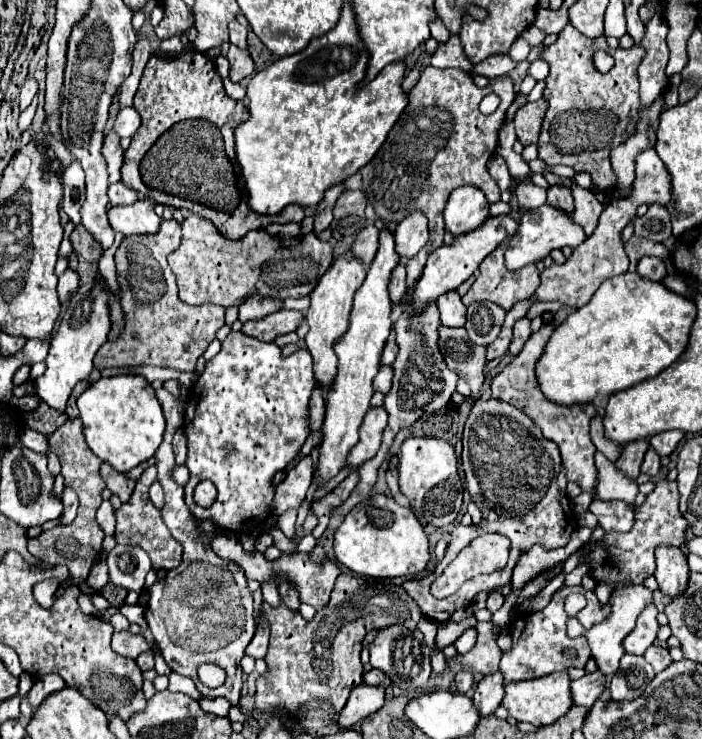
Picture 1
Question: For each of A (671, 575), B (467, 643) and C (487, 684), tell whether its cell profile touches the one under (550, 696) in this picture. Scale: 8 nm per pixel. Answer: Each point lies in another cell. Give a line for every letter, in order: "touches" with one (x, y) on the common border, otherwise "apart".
A: apart
B: apart
C: touches (504, 693)

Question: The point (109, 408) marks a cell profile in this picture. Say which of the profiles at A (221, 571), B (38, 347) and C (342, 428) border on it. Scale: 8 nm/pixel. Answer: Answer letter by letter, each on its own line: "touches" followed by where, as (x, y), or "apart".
A: touches (164, 418)
B: apart
C: apart

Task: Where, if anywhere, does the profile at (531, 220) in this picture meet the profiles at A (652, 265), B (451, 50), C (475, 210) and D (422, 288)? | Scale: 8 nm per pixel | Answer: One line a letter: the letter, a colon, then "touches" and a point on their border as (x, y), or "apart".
A: apart
B: apart
C: apart
D: touches (515, 234)

